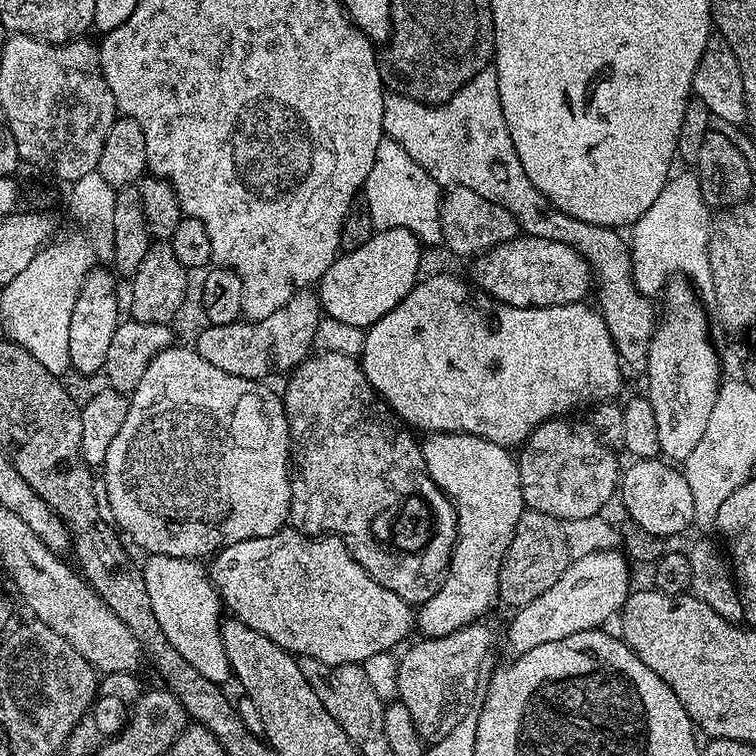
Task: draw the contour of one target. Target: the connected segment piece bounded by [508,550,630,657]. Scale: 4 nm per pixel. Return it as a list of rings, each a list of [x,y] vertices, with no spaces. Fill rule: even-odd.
[[[620,550],[591,552],[576,556],[568,568],[543,594],[538,594],[534,602],[515,609],[512,621],[508,624],[508,648],[513,657],[529,652],[534,646],[546,642],[558,642],[570,638],[570,634],[591,632],[599,629],[608,619],[615,617],[624,607],[630,595],[628,588],[629,561]]]

